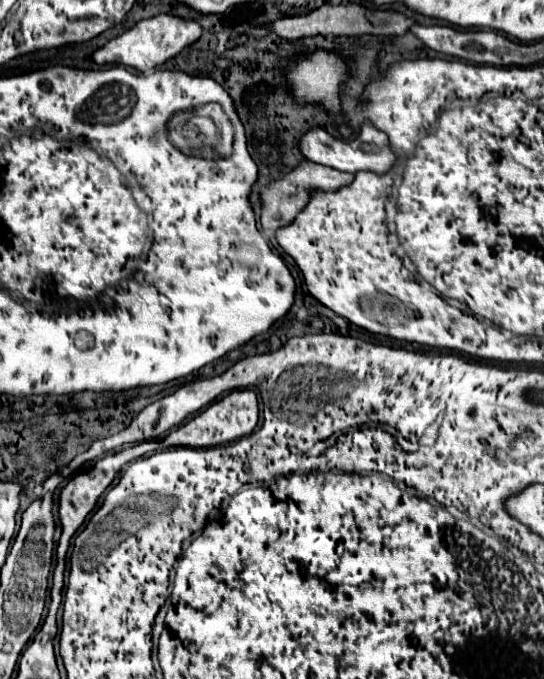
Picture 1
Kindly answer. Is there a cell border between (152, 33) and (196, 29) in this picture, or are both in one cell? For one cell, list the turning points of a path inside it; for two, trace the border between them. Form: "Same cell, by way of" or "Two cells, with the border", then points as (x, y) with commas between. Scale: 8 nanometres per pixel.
Same cell, by way of (173, 25)

